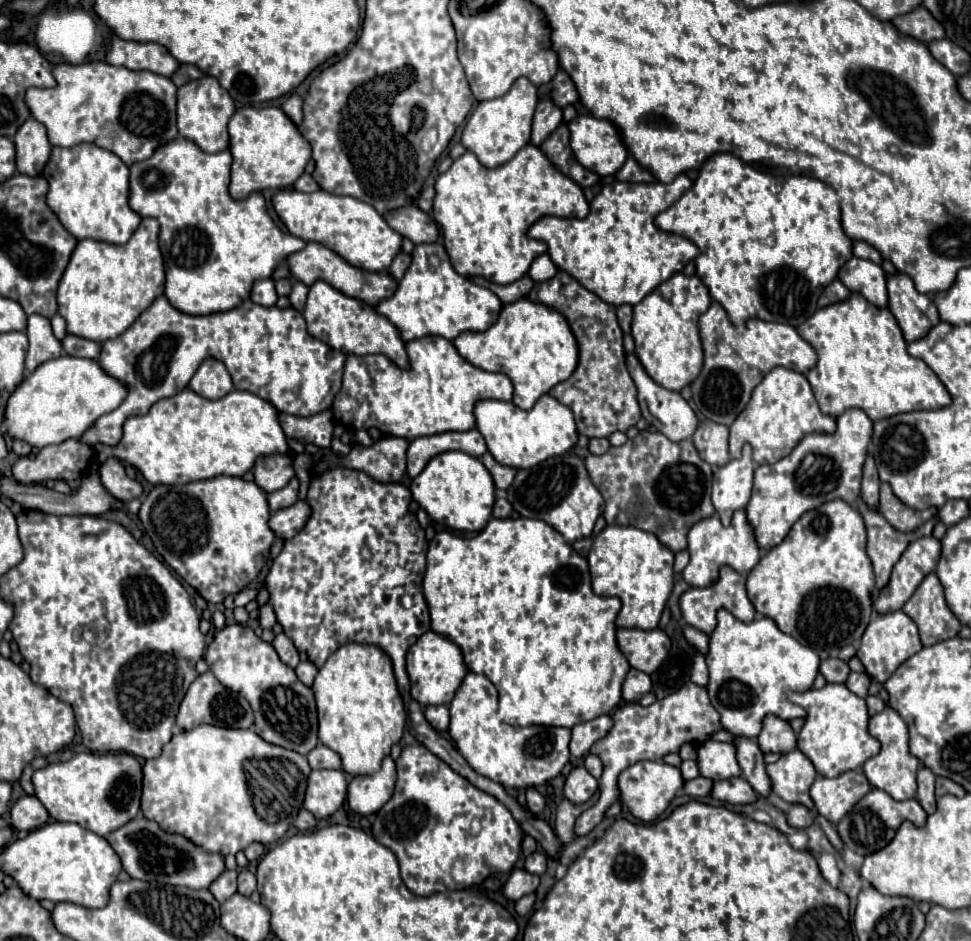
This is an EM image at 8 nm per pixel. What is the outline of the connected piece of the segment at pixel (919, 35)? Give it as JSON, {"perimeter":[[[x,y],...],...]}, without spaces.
{"perimeter":[[[917,7],[911,13],[895,17],[893,25],[901,33],[911,35],[923,43],[931,43],[935,39],[945,39],[945,29],[941,27],[941,23],[937,23],[937,19],[933,19],[933,15],[929,15],[929,11],[925,11],[925,7]]]}

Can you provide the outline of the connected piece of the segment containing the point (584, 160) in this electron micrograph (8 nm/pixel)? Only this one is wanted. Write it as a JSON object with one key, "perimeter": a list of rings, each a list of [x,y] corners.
{"perimeter":[[[579,115],[573,121],[569,121],[569,131],[571,131],[571,147],[575,151],[577,161],[585,169],[589,169],[601,177],[617,173],[623,167],[625,159],[629,157],[629,151],[621,139],[617,127],[607,119],[597,119],[593,115]]]}

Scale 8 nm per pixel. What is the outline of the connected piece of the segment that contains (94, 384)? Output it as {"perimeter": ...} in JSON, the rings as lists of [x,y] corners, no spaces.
{"perimeter":[[[63,355],[57,359],[51,359],[47,363],[43,363],[41,367],[37,367],[17,389],[15,393],[9,397],[7,401],[7,409],[5,409],[5,425],[7,425],[7,435],[13,439],[23,439],[33,447],[45,447],[45,445],[53,445],[53,443],[63,443],[71,437],[81,437],[89,427],[93,427],[93,423],[117,409],[123,399],[127,395],[127,387],[125,383],[121,383],[119,379],[107,375],[101,365],[95,359],[79,359],[79,357],[71,357],[71,355]]]}

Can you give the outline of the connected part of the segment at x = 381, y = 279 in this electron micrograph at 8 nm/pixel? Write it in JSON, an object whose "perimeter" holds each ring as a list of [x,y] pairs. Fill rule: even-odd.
{"perimeter":[[[307,243],[307,247],[303,251],[297,251],[287,259],[287,265],[289,265],[293,277],[299,279],[301,283],[305,283],[307,287],[311,287],[317,279],[321,279],[321,281],[337,287],[341,293],[369,303],[371,307],[375,307],[381,299],[387,299],[389,295],[393,295],[393,291],[397,291],[397,281],[389,273],[371,273],[371,271],[357,269],[357,267],[349,265],[345,259],[341,259],[337,253],[329,251],[321,243]]]}

